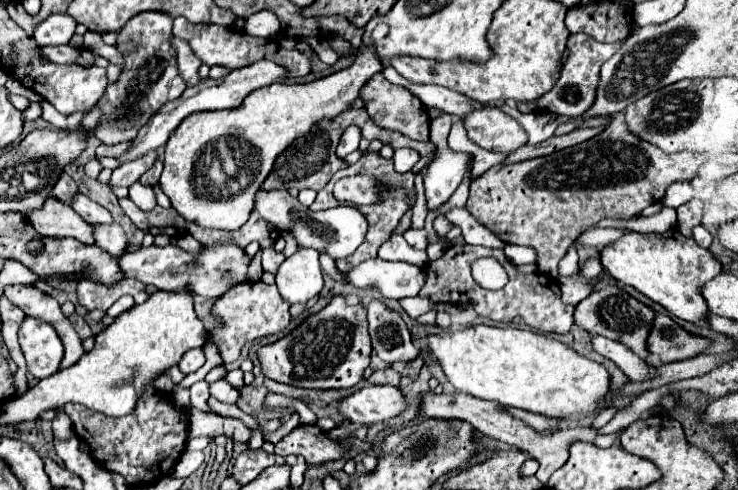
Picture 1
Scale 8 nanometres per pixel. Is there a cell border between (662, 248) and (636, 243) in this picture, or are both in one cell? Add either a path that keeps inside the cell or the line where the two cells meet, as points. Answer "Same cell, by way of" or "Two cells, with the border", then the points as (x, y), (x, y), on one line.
Same cell, by way of (651, 243)

